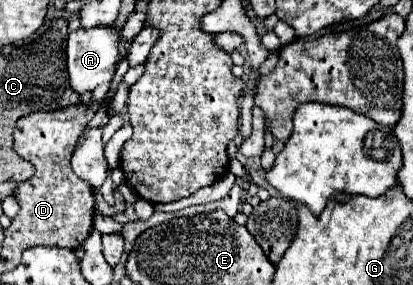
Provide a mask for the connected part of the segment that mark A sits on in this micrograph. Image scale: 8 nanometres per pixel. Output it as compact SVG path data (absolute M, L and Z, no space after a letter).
M94 26L94 28L78 28L68 36L68 72L74 92L84 94L92 92L100 82L110 82L116 72L116 64L120 58L120 34L122 26Z

